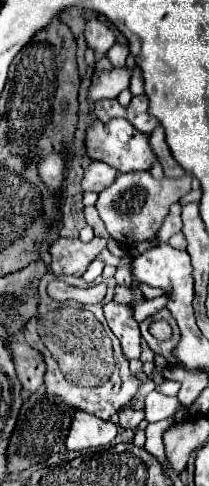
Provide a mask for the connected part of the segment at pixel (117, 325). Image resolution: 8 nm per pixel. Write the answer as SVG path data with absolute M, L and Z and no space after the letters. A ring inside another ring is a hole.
M113 301L103 305L103 311L109 323L109 329L121 341L123 355L127 359L139 359L141 333L139 333L139 323L133 319L133 311L127 305L117 305Z

